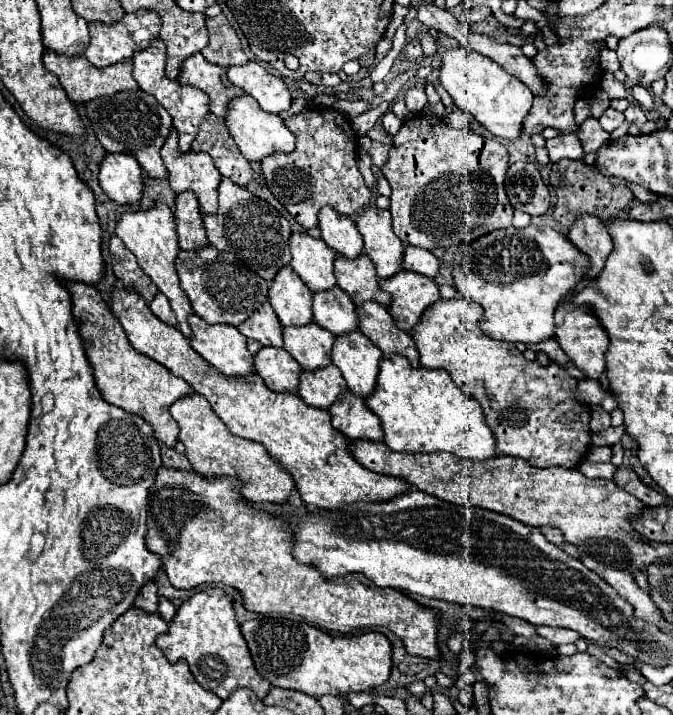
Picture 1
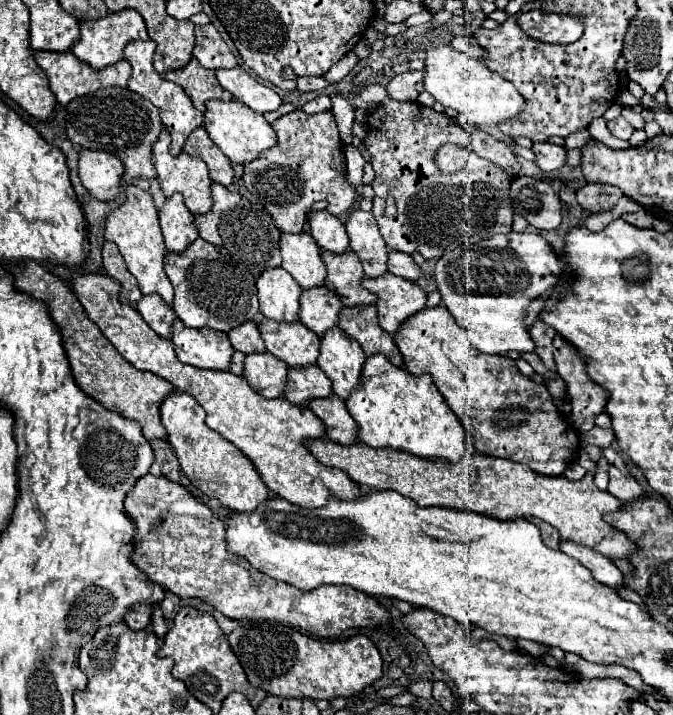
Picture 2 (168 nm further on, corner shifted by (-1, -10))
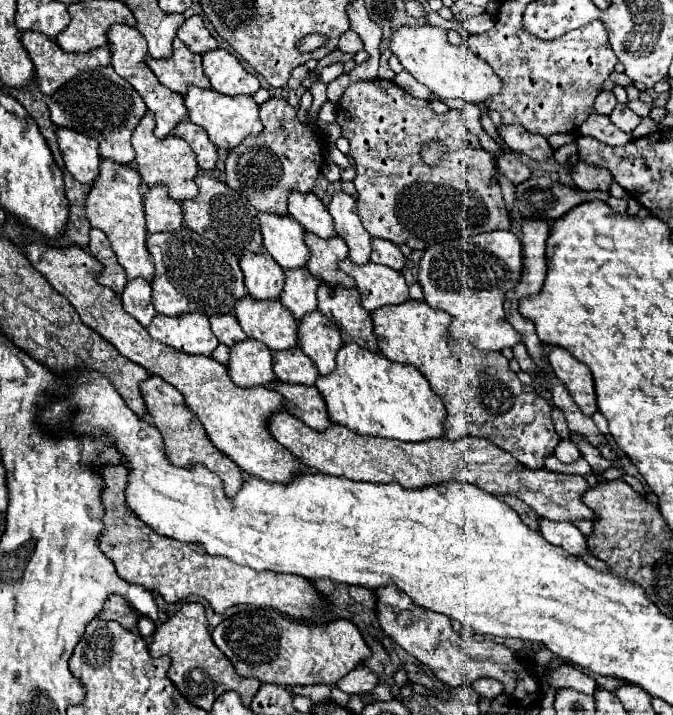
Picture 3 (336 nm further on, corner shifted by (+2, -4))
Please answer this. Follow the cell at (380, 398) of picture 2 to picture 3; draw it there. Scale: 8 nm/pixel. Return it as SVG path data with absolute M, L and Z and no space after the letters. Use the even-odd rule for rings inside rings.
M344 344L336 356L336 370L330 376L320 376L316 388L326 400L332 422L360 436L396 438L402 442L424 442L444 436L446 410L416 366L394 364L382 354Z

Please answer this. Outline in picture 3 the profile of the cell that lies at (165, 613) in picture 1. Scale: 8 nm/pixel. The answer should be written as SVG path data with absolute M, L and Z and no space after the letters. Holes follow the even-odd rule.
M140 616L140 620L138 620L138 632L140 632L140 636L144 636L144 640L150 640L152 634L154 634L154 630L156 630L156 624L150 618Z

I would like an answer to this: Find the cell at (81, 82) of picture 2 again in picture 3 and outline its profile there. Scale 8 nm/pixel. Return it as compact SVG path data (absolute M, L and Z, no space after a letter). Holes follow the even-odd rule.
M24 32L20 40L26 46L26 50L36 66L36 82L44 94L54 94L60 86L64 86L68 80L76 78L80 72L112 64L110 48L94 48L92 52L86 52L86 54L70 54L70 52L64 52L52 38L42 36L40 32L28 32L28 34Z

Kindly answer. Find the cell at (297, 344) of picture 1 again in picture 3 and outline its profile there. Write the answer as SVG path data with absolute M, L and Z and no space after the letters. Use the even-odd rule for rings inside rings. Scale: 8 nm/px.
M246 296L236 304L234 314L248 338L264 342L270 350L298 346L298 322L278 300L262 302Z

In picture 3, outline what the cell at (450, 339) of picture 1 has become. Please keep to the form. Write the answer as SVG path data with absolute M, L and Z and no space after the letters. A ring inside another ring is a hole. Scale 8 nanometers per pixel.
M408 300L400 306L378 308L378 312L372 312L370 316L374 322L374 332L380 336L378 344L382 354L392 362L416 366L428 378L432 390L442 398L448 412L446 424L444 424L446 438L450 440L460 440L462 436L486 438L498 448L510 452L520 464L528 468L544 468L544 460L552 456L554 448L560 444L560 436L556 434L550 418L552 406L532 386L526 386L518 380L516 372L510 370L508 360L500 352L480 352L474 346L458 342L448 332L452 324L450 314L442 310L434 310L420 300Z

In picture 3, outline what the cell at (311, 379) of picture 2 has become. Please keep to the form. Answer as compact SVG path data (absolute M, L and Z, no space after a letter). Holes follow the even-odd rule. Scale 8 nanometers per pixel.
M300 348L286 350L286 352L274 352L272 358L274 358L276 378L284 384L314 386L320 376L316 364Z

